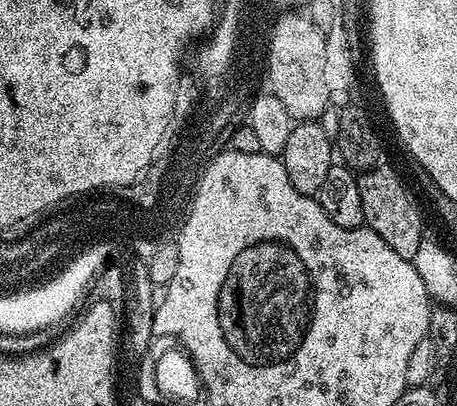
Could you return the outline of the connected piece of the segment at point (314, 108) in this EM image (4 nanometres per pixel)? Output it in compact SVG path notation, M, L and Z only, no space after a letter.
M285 18L280 22L279 30L276 30L272 45L272 82L275 82L284 106L292 111L296 122L319 119L319 114L328 106L330 94L325 89L322 76L325 59L329 55L321 46L321 39L325 35L313 22L306 22L302 18Z

